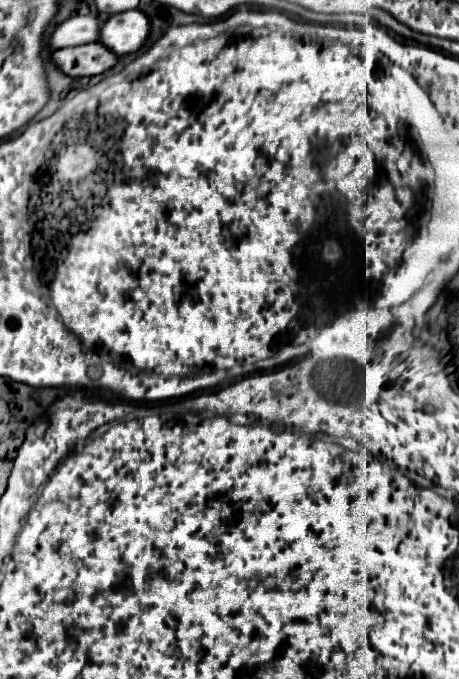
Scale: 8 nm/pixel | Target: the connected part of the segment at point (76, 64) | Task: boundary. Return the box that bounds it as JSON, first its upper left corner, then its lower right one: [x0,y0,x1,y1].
[52,42,118,78]

